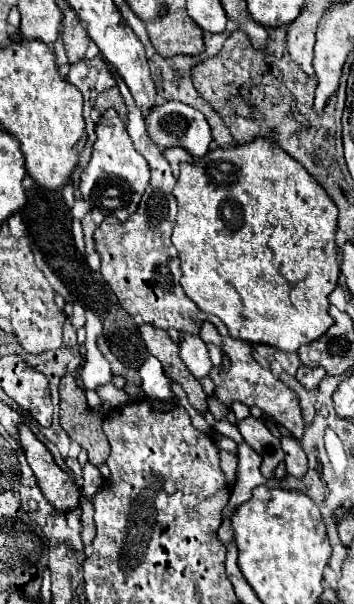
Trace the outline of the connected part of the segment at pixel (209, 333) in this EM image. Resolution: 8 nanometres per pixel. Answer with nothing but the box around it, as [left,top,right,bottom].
[201,322,221,344]

